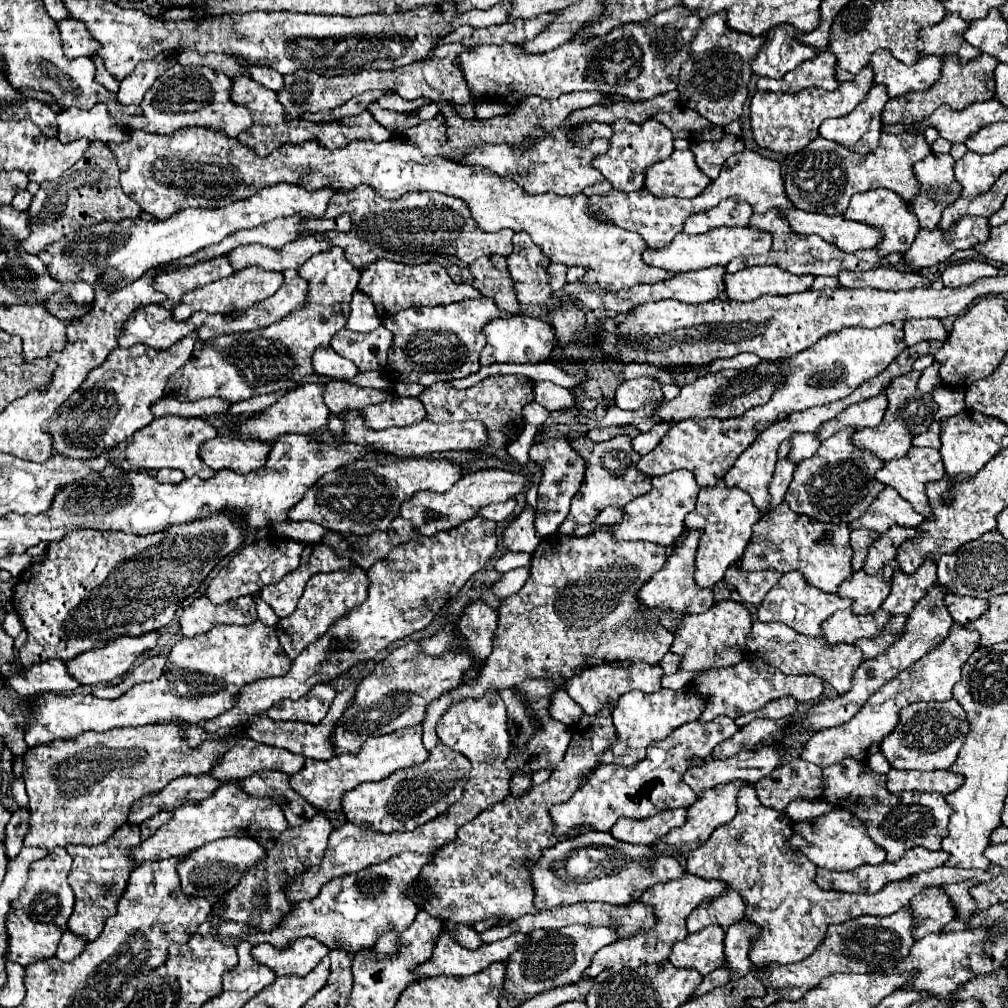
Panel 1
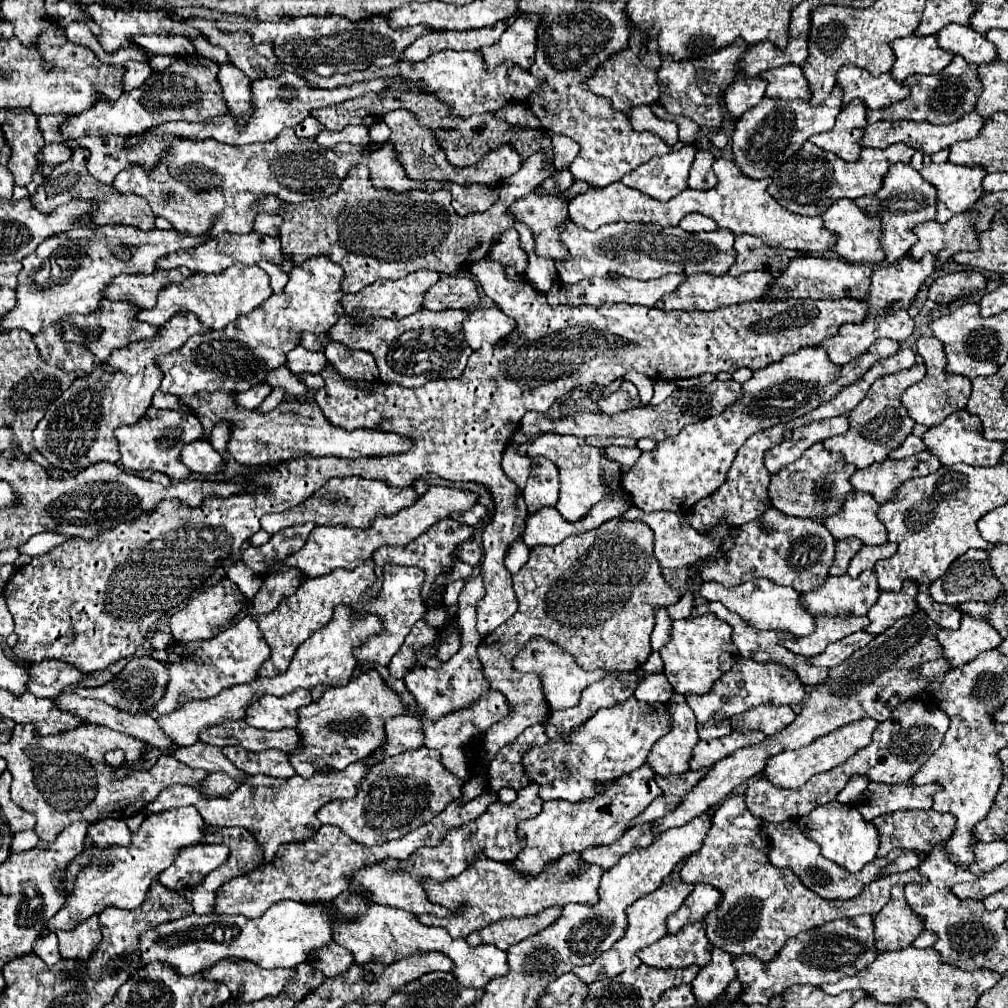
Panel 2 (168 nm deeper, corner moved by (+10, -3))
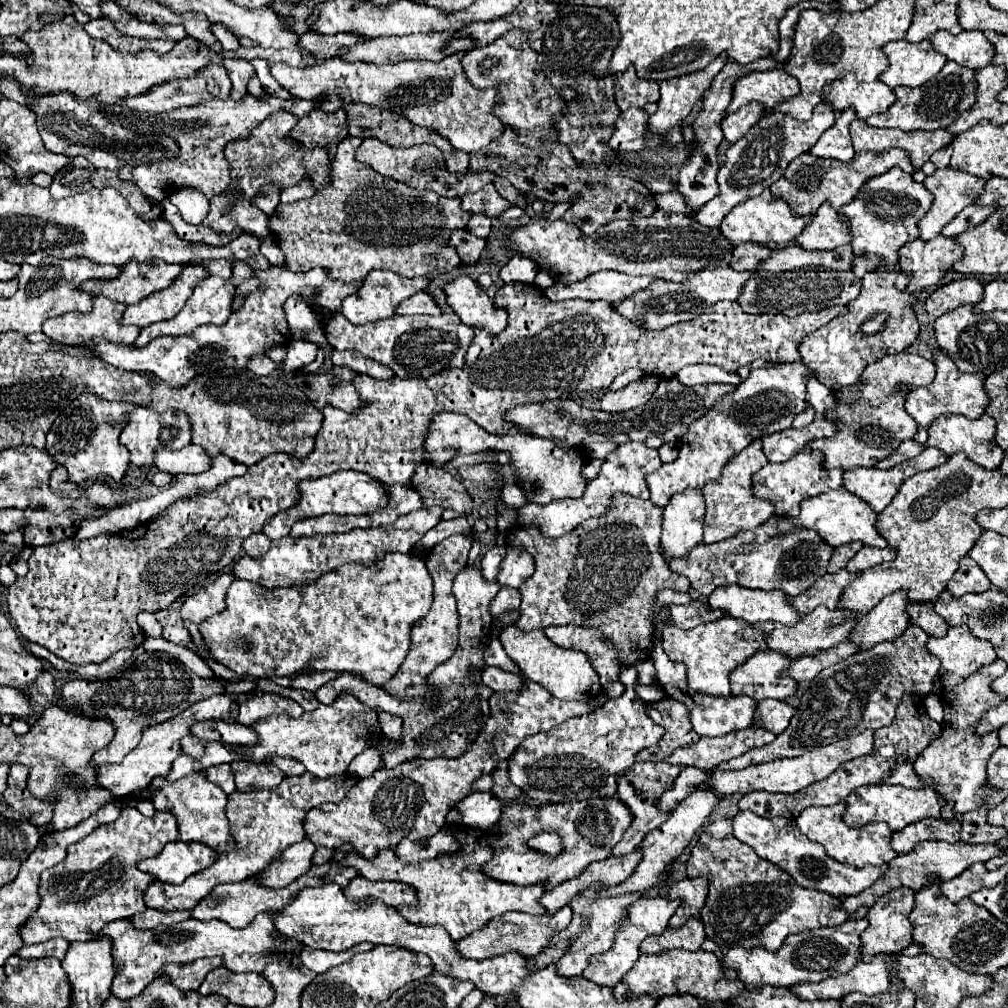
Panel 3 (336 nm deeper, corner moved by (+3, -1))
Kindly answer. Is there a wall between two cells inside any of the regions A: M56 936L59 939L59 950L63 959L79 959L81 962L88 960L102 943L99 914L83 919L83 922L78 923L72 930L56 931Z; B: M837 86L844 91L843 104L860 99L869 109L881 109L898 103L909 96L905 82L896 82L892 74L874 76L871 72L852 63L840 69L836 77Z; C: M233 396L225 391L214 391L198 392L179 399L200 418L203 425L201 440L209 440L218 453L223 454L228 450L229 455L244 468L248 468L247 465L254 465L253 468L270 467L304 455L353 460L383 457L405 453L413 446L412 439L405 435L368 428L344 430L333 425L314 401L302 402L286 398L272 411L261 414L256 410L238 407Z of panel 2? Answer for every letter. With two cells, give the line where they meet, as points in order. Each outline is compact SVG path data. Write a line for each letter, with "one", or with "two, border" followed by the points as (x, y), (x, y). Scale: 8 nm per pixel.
A: one
B: one
C: two, border (209, 439), (209, 429), (218, 420), (228, 419), (232, 423), (227, 449)

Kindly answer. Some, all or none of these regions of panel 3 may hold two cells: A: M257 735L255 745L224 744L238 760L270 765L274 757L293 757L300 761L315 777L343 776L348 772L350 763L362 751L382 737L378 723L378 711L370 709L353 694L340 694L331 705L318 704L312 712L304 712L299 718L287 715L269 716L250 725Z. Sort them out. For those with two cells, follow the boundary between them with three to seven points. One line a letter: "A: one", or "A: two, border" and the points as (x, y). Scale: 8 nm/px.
A: one

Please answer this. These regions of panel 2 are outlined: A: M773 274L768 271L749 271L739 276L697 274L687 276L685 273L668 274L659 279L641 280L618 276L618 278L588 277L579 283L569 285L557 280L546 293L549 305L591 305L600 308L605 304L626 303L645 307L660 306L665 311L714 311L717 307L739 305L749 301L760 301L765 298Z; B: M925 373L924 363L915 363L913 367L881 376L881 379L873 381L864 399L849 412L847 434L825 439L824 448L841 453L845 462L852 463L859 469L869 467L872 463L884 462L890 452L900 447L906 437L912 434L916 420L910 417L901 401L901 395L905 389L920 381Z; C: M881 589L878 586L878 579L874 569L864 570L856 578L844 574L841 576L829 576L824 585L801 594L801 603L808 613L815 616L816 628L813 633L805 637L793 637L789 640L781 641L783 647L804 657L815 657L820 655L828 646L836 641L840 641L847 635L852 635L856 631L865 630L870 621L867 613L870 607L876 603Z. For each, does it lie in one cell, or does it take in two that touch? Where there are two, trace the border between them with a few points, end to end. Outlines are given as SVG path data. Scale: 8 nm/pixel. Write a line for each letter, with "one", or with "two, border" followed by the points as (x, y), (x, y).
A: two, border (687, 276), (661, 300), (660, 305)
B: one
C: two, border (815, 616), (818, 614), (856, 614), (866, 616)

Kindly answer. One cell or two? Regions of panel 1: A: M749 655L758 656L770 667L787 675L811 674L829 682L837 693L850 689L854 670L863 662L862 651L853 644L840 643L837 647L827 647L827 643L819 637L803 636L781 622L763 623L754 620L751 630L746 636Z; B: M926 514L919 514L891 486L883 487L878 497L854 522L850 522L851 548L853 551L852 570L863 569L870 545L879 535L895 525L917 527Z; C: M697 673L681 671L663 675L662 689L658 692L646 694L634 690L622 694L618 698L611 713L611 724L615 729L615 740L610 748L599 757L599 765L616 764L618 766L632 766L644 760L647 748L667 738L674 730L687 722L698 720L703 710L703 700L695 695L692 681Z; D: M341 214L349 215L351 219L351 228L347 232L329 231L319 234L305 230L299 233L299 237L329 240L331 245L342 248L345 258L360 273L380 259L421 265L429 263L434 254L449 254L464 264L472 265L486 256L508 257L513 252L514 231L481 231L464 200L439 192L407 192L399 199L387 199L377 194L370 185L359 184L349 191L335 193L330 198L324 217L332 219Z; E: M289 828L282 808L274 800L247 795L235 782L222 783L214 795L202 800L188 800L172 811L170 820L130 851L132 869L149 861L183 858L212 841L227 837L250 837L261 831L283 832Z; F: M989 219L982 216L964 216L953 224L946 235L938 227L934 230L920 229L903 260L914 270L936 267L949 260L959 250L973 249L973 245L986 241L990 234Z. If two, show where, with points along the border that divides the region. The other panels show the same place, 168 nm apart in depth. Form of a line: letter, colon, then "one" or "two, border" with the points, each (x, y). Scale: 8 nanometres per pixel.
A: one
B: two, border (851, 530), (857, 527), (866, 527), (878, 535)
C: two, border (691, 685), (687, 684), (677, 690), (662, 688)
D: one
E: one
F: one

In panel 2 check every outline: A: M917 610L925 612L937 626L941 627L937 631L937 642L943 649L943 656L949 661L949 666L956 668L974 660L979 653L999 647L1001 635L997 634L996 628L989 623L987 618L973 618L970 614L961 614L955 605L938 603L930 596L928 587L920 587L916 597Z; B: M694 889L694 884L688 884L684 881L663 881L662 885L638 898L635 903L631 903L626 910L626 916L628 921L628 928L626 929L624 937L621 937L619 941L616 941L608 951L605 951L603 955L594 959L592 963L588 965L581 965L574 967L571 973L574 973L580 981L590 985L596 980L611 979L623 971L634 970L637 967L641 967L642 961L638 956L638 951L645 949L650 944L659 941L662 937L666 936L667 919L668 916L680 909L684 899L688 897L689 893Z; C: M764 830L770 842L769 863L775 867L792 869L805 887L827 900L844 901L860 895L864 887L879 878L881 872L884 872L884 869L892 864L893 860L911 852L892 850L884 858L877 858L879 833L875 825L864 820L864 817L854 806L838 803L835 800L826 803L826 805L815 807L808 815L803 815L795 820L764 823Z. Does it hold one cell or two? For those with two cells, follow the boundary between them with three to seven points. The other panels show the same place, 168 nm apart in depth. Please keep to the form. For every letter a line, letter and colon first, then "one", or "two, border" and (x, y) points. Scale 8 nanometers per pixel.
A: two, border (962, 614), (958, 627), (955, 629), (941, 628)
B: one
C: two, border (796, 819), (796, 826), (820, 847), (821, 854), (845, 870), (856, 872), (876, 858)

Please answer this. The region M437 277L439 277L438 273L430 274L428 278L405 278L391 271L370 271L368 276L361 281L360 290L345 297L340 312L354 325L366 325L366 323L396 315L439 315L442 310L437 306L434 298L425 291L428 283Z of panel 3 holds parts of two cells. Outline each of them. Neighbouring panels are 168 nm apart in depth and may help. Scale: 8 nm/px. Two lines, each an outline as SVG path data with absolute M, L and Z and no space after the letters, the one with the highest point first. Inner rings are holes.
M370 271L368 276L361 281L362 287L360 290L345 297L340 312L354 325L366 325L366 323L372 323L378 321L378 319L394 317L395 310L398 309L400 301L415 296L415 293L424 291L428 283L437 277L439 277L438 273L430 274L428 278L405 278L391 271Z
M426 291L415 293L415 296L408 297L404 301L400 301L398 309L395 310L396 315L432 315L436 316L441 314L441 309L437 306L434 298L431 297Z

